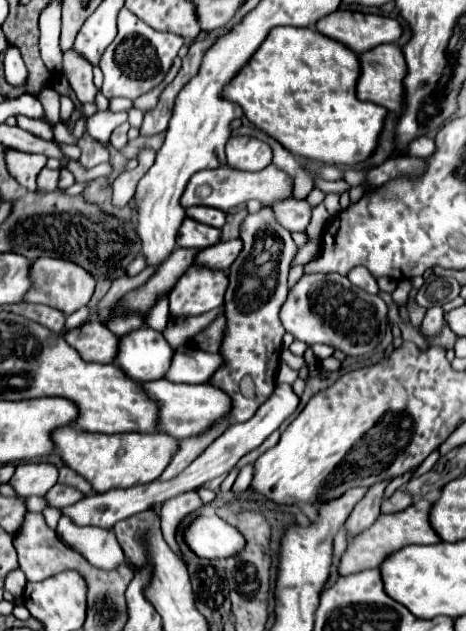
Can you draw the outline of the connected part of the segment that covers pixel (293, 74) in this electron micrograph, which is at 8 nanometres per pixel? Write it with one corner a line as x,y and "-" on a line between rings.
275,27
249,63
225,89
227,99
239,103
251,123
277,139
293,155
321,161
327,165
357,165
367,161
383,131
387,109
371,101
357,99
357,79
361,75
359,57
343,43
315,31
301,27

